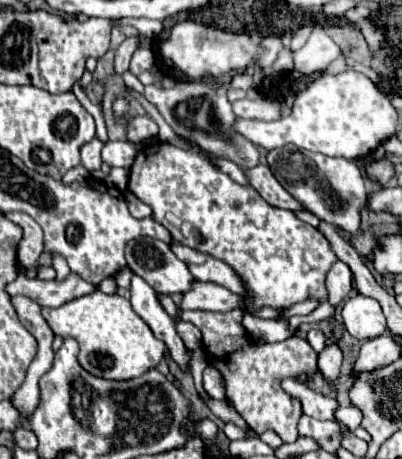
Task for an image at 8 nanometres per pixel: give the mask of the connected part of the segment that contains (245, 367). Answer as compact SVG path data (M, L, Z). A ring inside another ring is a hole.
M231 309L227 313L183 311L181 319L193 323L203 333L207 361L223 375L227 385L227 399L237 409L237 413L249 423L249 427L257 435L265 433L267 429L273 429L284 443L291 443L291 437L299 437L297 423L303 411L301 401L287 395L281 387L281 381L311 381L319 373L317 353L305 339L297 335L281 343L253 343L241 323L243 315L243 309Z

